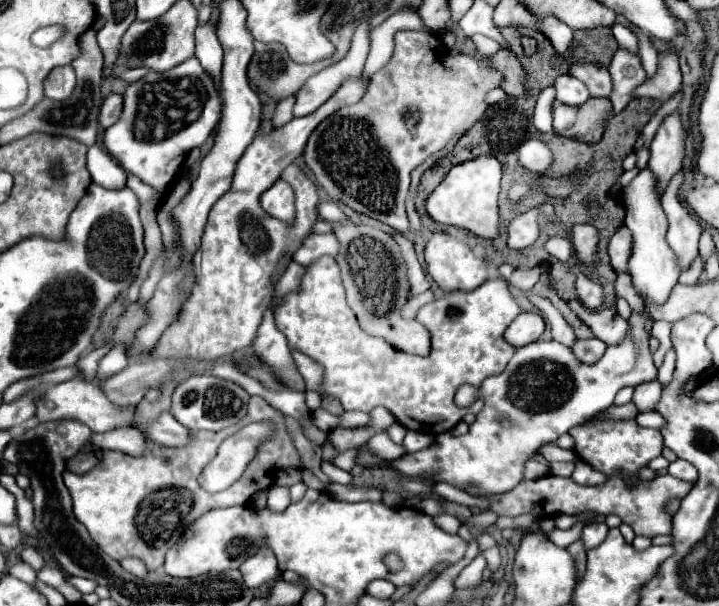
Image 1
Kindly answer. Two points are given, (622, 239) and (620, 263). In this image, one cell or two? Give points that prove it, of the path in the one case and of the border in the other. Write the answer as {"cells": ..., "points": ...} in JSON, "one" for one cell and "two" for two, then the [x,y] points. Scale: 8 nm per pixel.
{"cells":"one","points":[[623,251]]}

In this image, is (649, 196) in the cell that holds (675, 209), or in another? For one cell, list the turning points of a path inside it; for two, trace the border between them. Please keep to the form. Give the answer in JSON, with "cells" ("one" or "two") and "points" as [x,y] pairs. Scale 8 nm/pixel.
{"cells":"two","points":[[661,194],[661,204],[669,221],[667,240],[674,253],[678,256],[681,270]]}

